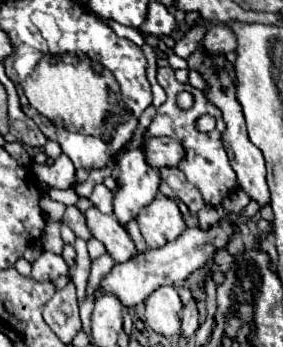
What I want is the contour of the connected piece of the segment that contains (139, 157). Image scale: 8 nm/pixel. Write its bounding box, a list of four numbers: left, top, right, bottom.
[114,143,160,225]

